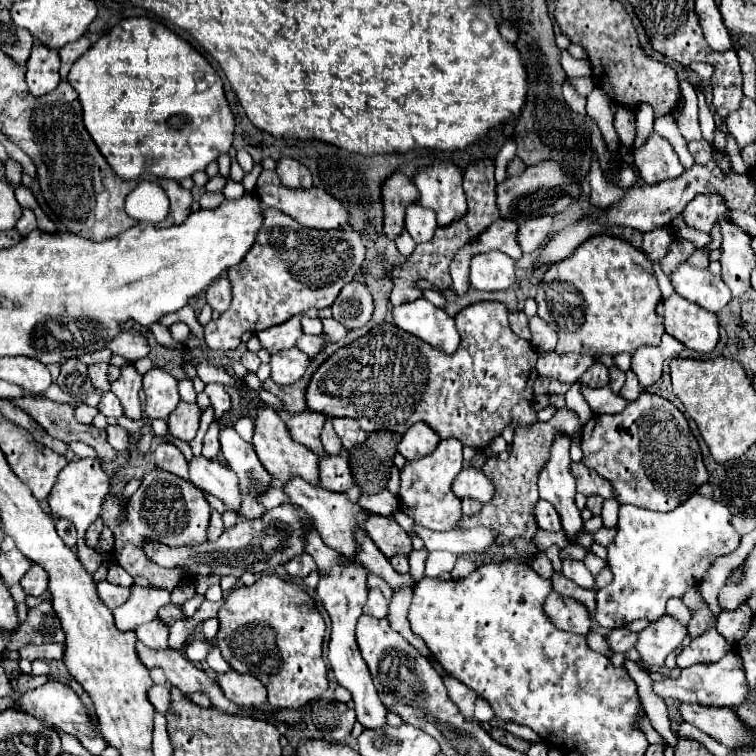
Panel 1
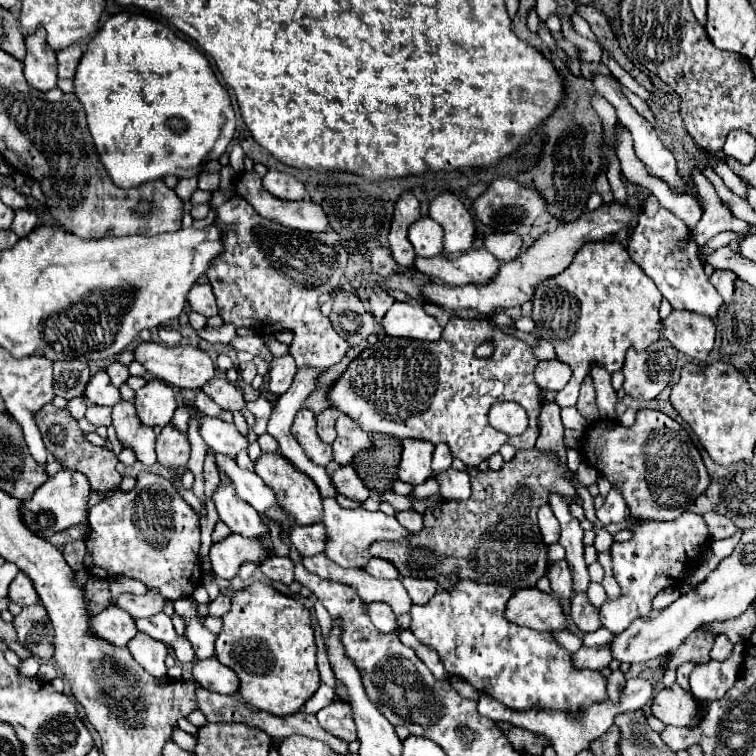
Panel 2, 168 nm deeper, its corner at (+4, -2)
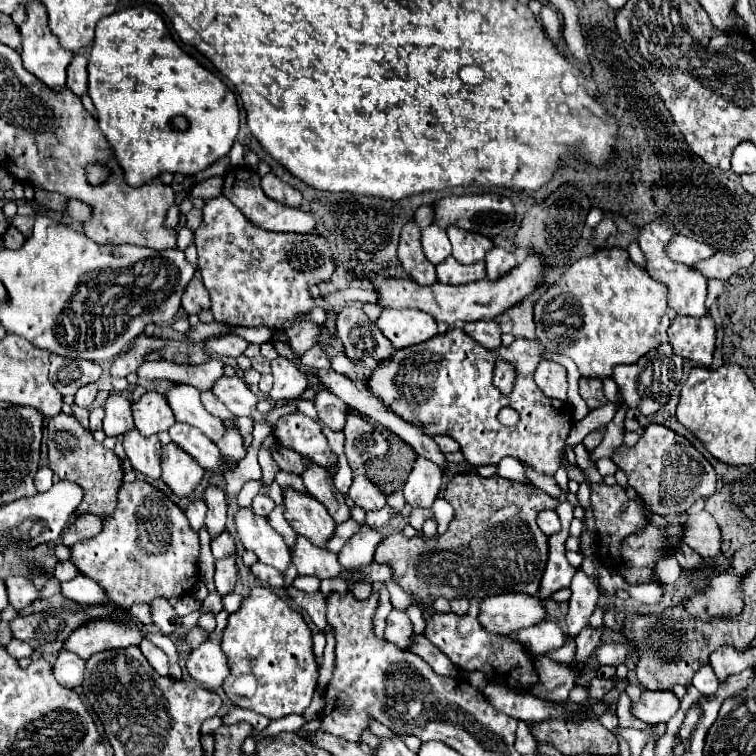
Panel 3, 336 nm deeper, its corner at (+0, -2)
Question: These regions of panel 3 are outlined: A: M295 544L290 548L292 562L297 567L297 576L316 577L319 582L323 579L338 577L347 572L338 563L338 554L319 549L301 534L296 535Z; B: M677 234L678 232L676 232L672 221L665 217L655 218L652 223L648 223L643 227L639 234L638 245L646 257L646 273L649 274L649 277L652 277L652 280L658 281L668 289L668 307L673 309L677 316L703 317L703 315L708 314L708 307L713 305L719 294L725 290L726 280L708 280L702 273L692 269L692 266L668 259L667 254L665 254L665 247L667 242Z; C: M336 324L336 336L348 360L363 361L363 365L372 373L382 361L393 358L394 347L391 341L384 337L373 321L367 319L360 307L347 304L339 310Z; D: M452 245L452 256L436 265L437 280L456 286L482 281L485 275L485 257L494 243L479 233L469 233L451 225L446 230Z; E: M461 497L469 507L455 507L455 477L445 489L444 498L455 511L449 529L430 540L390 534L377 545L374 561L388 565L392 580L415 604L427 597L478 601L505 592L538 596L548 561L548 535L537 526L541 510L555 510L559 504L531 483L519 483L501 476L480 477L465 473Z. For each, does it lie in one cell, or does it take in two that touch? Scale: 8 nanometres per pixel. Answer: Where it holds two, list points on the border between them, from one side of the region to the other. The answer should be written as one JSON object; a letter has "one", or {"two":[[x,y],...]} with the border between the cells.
{"A":"one","B":{"two":[[708,280],[705,298],[705,305],[707,307]]},"C":"one","D":{"two":[[452,256],[466,264],[483,262]]},"E":"one"}

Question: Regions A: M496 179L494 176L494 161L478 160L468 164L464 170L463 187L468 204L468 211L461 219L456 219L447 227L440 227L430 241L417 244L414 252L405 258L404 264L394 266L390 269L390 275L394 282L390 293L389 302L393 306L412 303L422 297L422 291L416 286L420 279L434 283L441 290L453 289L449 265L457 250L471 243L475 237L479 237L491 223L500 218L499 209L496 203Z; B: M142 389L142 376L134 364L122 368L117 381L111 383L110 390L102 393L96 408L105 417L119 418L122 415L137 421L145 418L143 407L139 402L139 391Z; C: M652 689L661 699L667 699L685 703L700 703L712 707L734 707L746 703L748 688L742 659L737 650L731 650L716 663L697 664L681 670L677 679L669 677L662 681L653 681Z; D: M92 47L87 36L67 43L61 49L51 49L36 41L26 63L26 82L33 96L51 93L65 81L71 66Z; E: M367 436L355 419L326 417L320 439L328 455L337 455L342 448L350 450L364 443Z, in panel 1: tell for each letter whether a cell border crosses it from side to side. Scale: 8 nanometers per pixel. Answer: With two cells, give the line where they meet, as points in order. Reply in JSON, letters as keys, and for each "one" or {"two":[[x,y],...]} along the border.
{"A":"one","B":{"two":[[111,390],[120,402],[123,414]]},"C":"one","D":{"two":[[59,50],[59,77],[62,80]]},"E":{"two":[[332,418],[333,430],[342,447]]}}

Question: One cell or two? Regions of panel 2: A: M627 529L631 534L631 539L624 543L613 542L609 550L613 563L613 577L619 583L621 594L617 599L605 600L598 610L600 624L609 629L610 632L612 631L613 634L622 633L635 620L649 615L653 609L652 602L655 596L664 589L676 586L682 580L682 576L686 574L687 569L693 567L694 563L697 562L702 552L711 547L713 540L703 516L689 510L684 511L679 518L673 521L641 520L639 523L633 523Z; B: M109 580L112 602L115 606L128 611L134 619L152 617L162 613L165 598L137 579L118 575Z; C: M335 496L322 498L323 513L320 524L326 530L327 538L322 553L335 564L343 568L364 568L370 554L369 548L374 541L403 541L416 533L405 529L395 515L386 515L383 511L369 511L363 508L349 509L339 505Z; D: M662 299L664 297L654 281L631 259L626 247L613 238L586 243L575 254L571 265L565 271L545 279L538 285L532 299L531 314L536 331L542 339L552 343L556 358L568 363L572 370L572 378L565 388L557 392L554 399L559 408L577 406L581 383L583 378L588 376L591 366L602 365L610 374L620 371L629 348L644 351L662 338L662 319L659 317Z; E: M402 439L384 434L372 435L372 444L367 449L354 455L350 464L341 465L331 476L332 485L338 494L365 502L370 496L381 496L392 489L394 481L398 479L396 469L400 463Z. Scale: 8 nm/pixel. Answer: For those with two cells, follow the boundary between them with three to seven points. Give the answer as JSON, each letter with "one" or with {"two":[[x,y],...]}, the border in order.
{"A":"one","B":{"two":[[149,590],[141,595],[123,591],[112,598]]},"C":"one","D":"one","E":{"two":[[349,464],[360,479],[372,495]]}}

